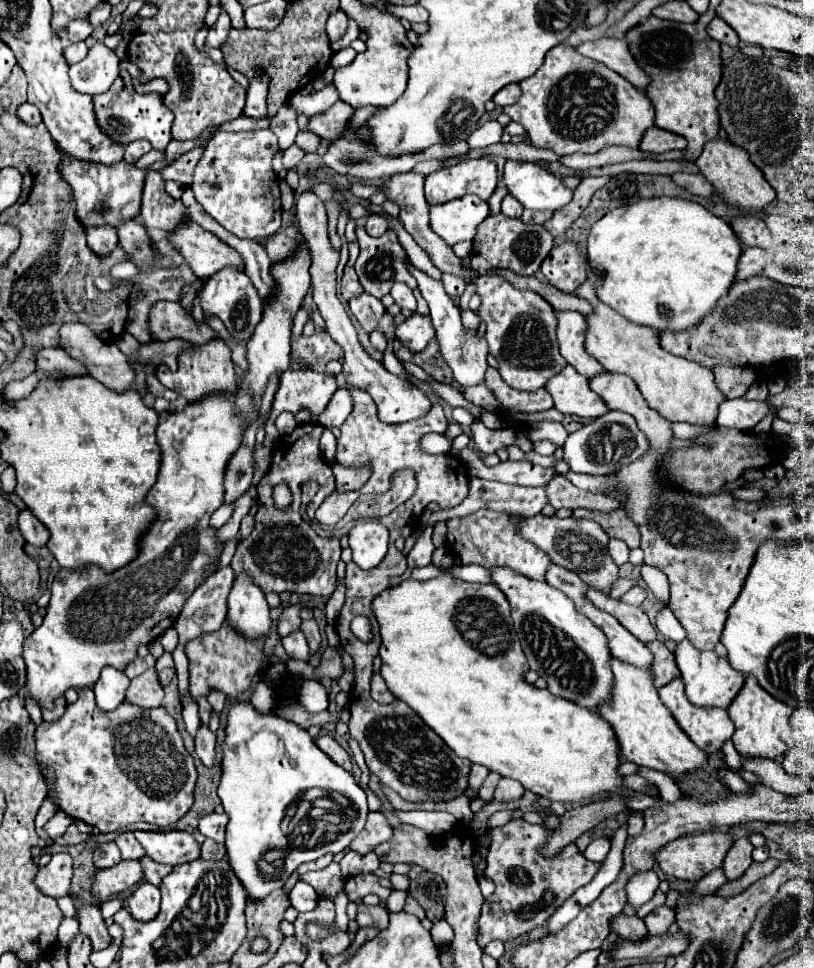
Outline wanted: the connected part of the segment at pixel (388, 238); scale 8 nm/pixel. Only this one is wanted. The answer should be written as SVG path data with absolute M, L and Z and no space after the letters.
M357 228L355 232L357 232L359 248L361 248L359 258L355 262L355 272L357 272L359 282L361 282L361 286L365 288L367 294L371 294L375 298L383 298L385 294L389 294L389 290L391 290L391 286L395 282L405 282L407 286L417 288L417 280L407 270L407 252L401 246L401 242L399 242L399 238L397 238L397 234L393 230L387 230L379 238L369 236L363 228Z

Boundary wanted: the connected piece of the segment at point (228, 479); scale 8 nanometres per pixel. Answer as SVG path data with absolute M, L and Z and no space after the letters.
M241 444L237 452L229 458L225 468L225 504L233 504L239 496L243 496L253 482L255 448L247 448Z

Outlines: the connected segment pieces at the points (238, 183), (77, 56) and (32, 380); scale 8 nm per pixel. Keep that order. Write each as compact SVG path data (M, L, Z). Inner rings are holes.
M271 130L217 132L195 168L193 192L205 212L237 238L261 240L281 228L281 192L271 160L279 150Z
M75 42L75 44L71 44L71 46L67 48L67 52L65 52L65 58L67 58L69 64L75 64L75 62L83 60L85 56L87 56L87 44L85 44L85 42Z
M31 374L21 382L9 382L3 388L3 402L13 402L19 398L25 398L29 392L33 392L33 386L37 386L37 382L39 382L37 374Z

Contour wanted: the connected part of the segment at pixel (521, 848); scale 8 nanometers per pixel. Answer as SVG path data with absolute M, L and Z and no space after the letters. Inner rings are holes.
M511 820L501 828L489 830L491 846L487 854L485 874L495 882L495 892L485 900L481 918L479 918L479 944L487 944L489 940L513 940L519 934L525 934L539 924L543 924L577 888L591 882L591 878L599 870L599 862L589 862L575 844L567 846L555 858L543 858L537 854L537 846L545 842L549 830L539 824L529 824L525 820ZM491 912L523 912L521 928L485 928L485 920Z

